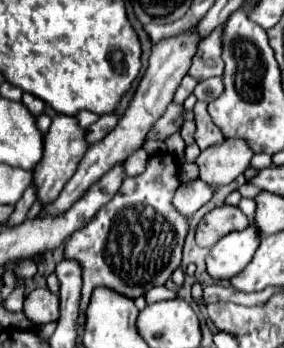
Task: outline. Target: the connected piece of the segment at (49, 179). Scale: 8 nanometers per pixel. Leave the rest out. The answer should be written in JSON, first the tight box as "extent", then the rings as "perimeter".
{"extent":[34,114,90,204],"perimeter":[[[58,114],[58,116],[52,118],[50,130],[44,136],[44,156],[36,164],[36,170],[34,170],[34,184],[38,186],[38,198],[42,200],[42,204],[52,202],[56,198],[56,194],[60,194],[60,190],[64,188],[64,184],[76,172],[78,162],[86,154],[88,146],[90,144],[86,142],[86,130],[78,126],[78,120],[74,116]]]}

